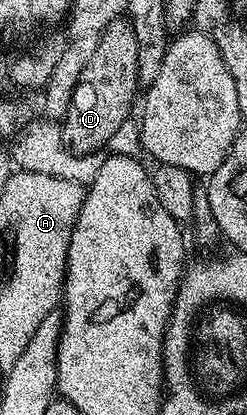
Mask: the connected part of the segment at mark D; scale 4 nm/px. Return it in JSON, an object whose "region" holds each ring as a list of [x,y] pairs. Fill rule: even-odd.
{"region":[[[121,17],[110,22],[104,36],[100,36],[96,52],[88,59],[84,72],[80,72],[80,80],[72,92],[68,112],[61,123],[62,139],[73,154],[91,156],[98,149],[106,148],[116,128],[131,117],[130,109],[136,106],[134,93],[138,94],[139,90],[136,32],[132,32],[129,20]]]}

